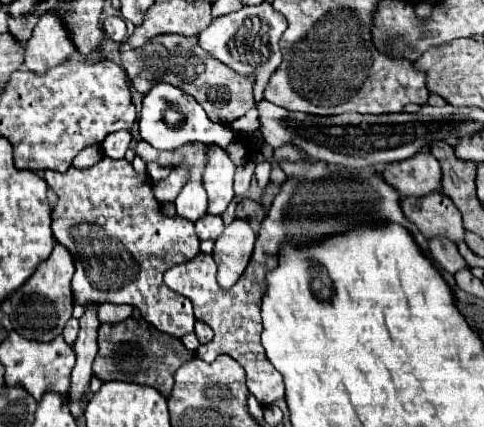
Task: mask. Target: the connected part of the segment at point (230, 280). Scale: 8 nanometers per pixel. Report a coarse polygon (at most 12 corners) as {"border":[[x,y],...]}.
{"border":[[234,219],[212,255],[218,283],[230,289],[252,257],[256,233]]}

